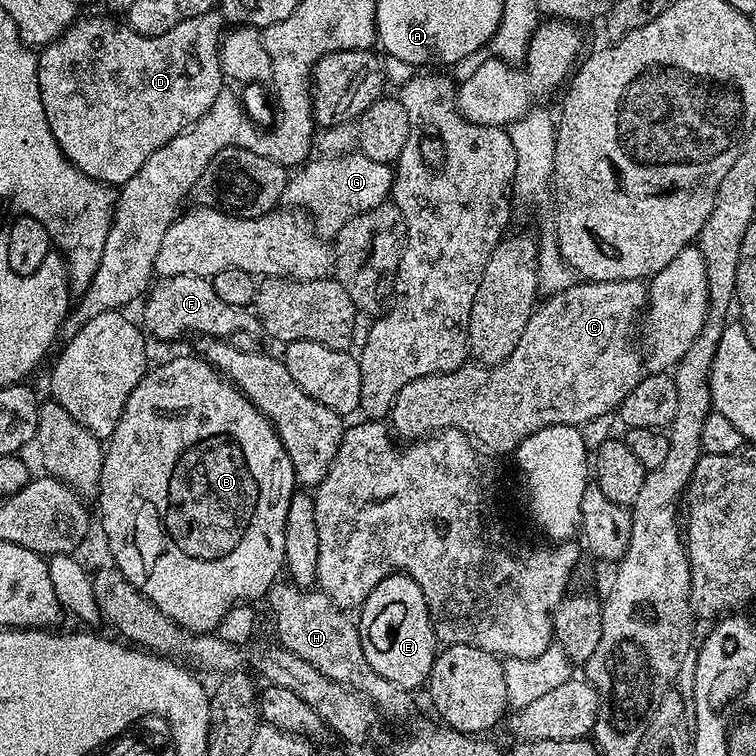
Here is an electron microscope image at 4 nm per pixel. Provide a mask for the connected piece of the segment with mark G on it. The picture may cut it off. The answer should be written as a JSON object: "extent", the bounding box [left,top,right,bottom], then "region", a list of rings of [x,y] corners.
{"extent":[284,154,393,238],"region":[[[359,154],[324,156],[307,161],[284,187],[284,200],[303,210],[314,221],[316,233],[334,238],[344,231],[346,222],[374,206],[385,203],[392,194],[393,165],[374,162]]]}

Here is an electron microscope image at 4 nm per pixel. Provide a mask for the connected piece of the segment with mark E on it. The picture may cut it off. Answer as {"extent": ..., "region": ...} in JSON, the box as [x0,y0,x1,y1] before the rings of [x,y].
{"extent":[358,572,438,690],"region":[[[403,572],[382,578],[358,609],[358,627],[366,662],[370,662],[386,682],[394,682],[401,690],[413,690],[427,681],[438,655],[438,641],[426,598],[414,578]]]}

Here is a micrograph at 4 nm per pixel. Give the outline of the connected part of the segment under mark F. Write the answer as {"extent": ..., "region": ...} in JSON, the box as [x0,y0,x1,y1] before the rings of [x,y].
{"extent":[142,276,261,340],"region":[[[165,276],[157,279],[143,297],[144,320],[142,328],[149,337],[176,340],[187,332],[201,332],[204,338],[227,338],[235,331],[261,331],[260,321],[248,308],[229,306],[214,294],[211,279],[203,276]]]}

